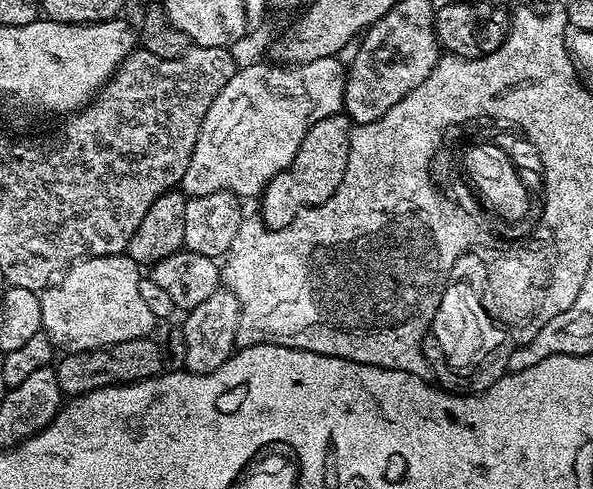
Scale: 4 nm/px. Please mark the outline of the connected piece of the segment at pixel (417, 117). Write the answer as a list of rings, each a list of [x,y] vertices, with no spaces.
[[[445,54],[438,57],[437,66],[431,72],[431,76],[427,76],[427,80],[423,80],[423,84],[419,84],[419,88],[407,92],[407,96],[403,96],[403,100],[399,100],[399,104],[395,104],[395,108],[391,108],[391,112],[387,112],[379,120],[371,120],[371,124],[354,125],[349,132],[347,172],[343,172],[343,180],[339,184],[339,188],[326,202],[302,210],[295,216],[295,220],[291,220],[291,224],[278,230],[269,229],[256,217],[253,217],[254,219],[246,217],[239,224],[235,240],[231,242],[230,250],[221,266],[224,289],[230,290],[236,296],[241,309],[237,329],[238,347],[275,344],[292,350],[306,350],[323,356],[331,356],[334,359],[342,358],[388,370],[411,372],[422,379],[426,377],[425,354],[427,355],[427,350],[423,345],[423,332],[426,331],[431,322],[430,319],[433,318],[434,306],[438,306],[438,299],[441,299],[441,295],[443,295],[443,276],[449,272],[449,265],[453,263],[453,259],[458,259],[462,246],[470,241],[465,238],[461,219],[455,214],[453,206],[446,205],[445,201],[438,198],[437,194],[430,189],[425,167],[430,150],[433,149],[434,142],[437,142],[438,130],[448,125],[449,122],[471,120],[469,114],[477,114],[477,102],[469,102],[469,90],[473,90],[473,98],[477,98],[477,74],[485,74],[485,70],[481,70],[481,66],[477,66],[477,70],[473,70],[473,66],[469,66],[471,61],[471,58],[458,58],[456,54]]]

